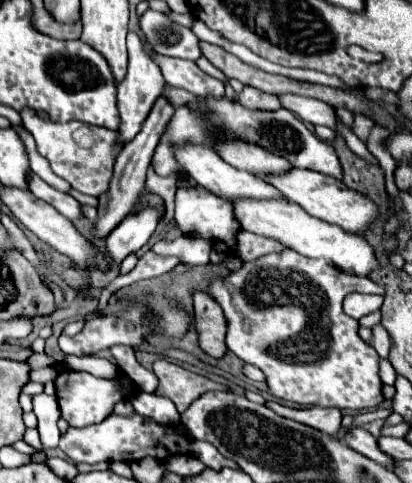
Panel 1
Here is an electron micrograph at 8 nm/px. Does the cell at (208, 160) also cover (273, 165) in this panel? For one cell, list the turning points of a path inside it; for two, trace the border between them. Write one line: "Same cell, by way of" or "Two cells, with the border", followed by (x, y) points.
Two cells, with the border (215, 150), (226, 163), (233, 165), (236, 169), (247, 171), (255, 176), (261, 176)

